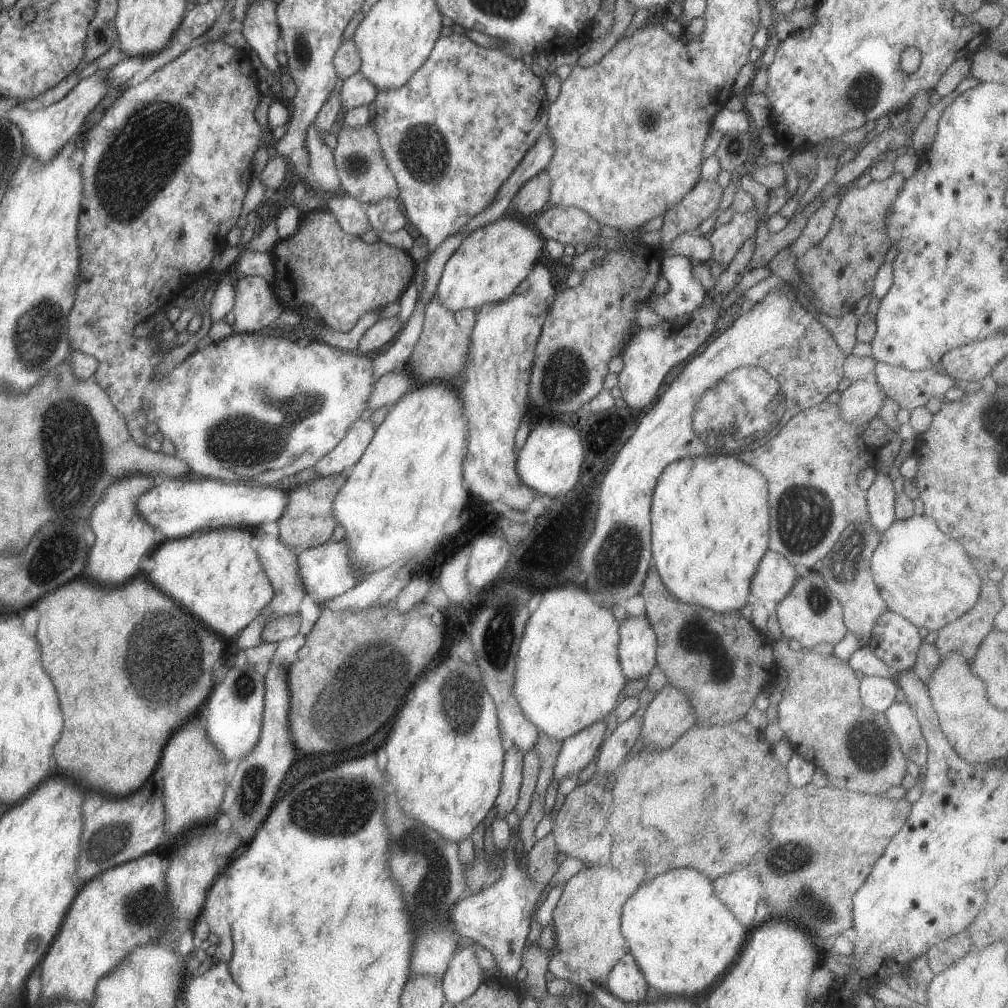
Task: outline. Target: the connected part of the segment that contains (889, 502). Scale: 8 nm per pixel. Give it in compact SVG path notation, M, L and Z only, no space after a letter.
M877 473L866 491L870 522L882 534L895 521L894 484L886 473Z

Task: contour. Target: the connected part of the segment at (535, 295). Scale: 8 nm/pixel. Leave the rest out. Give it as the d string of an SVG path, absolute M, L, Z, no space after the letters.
M538 262L522 284L510 296L507 296L505 301L485 304L476 312L475 323L471 330L469 354L465 364L464 384L460 388L469 434L468 454L463 464L463 480L466 480L468 484L467 491L472 496L478 496L484 503L502 502L510 509L519 510L522 513L526 512L528 506L541 496L538 491L528 487L519 478L514 438L522 422L527 420L531 413L529 408L531 368L543 324L546 322L550 305L557 295L550 278L550 270Z

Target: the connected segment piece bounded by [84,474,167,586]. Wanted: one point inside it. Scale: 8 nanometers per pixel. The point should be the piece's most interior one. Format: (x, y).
(123, 535)

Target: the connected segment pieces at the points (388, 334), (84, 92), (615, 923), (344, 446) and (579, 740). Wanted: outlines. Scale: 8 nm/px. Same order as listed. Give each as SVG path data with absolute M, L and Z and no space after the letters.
M398 315L380 319L372 328L362 334L356 352L361 355L379 352L386 344L390 344L394 340L394 336L400 332L402 327L404 327L404 323Z
M98 69L91 76L81 79L78 85L59 102L37 111L16 106L11 108L4 117L18 125L24 136L26 149L39 160L39 163L44 164L53 159L53 156L57 155L64 145L72 141L72 136L79 132L82 124L86 122L86 116L92 113L92 110L102 102L102 98L108 94L110 90L108 78L108 69Z
M606 864L590 865L565 882L563 893L553 910L554 951L564 954L571 971L578 973L578 970L584 970L590 980L599 986L604 986L614 965L629 951L621 931L622 907L630 896L644 884L644 878L646 878L646 868L642 868L642 864L636 864L630 870L622 870Z
M371 419L356 421L345 439L315 464L319 478L340 474L348 468L351 469L364 454L374 435L374 424Z
M604 719L597 720L584 730L563 740L552 778L556 778L560 783L568 774L578 774L592 762L606 736L606 728L608 724Z

